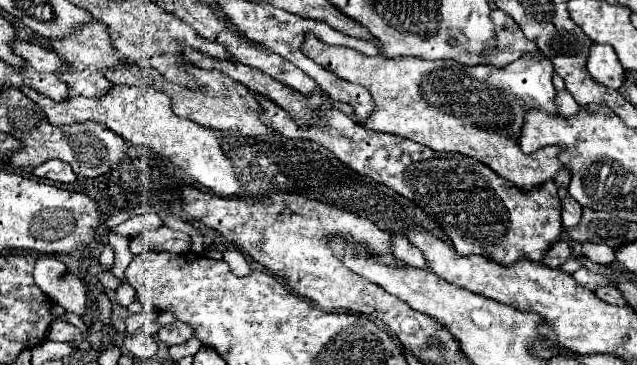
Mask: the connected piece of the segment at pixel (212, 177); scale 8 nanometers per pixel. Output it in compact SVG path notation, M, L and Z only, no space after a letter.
M23 86L21 92L43 108L47 120L53 126L95 120L113 130L115 134L119 134L123 140L147 146L157 154L163 154L163 158L185 170L195 182L199 182L201 186L209 188L219 196L235 196L241 192L241 184L233 174L233 164L223 154L215 134L209 128L203 128L191 120L175 116L167 94L151 86L111 86L111 90L107 90L105 96L95 96L95 98L69 96L63 102L55 102L43 94L37 94L27 86Z

